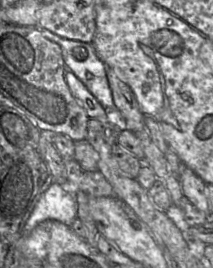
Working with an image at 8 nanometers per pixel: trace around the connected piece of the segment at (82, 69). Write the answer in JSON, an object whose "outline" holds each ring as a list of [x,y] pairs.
{"outline":[[[45,28],[40,30],[61,47],[67,69],[82,81],[104,108],[113,110],[115,104],[107,78],[107,66],[97,55],[92,42],[63,38]]]}

